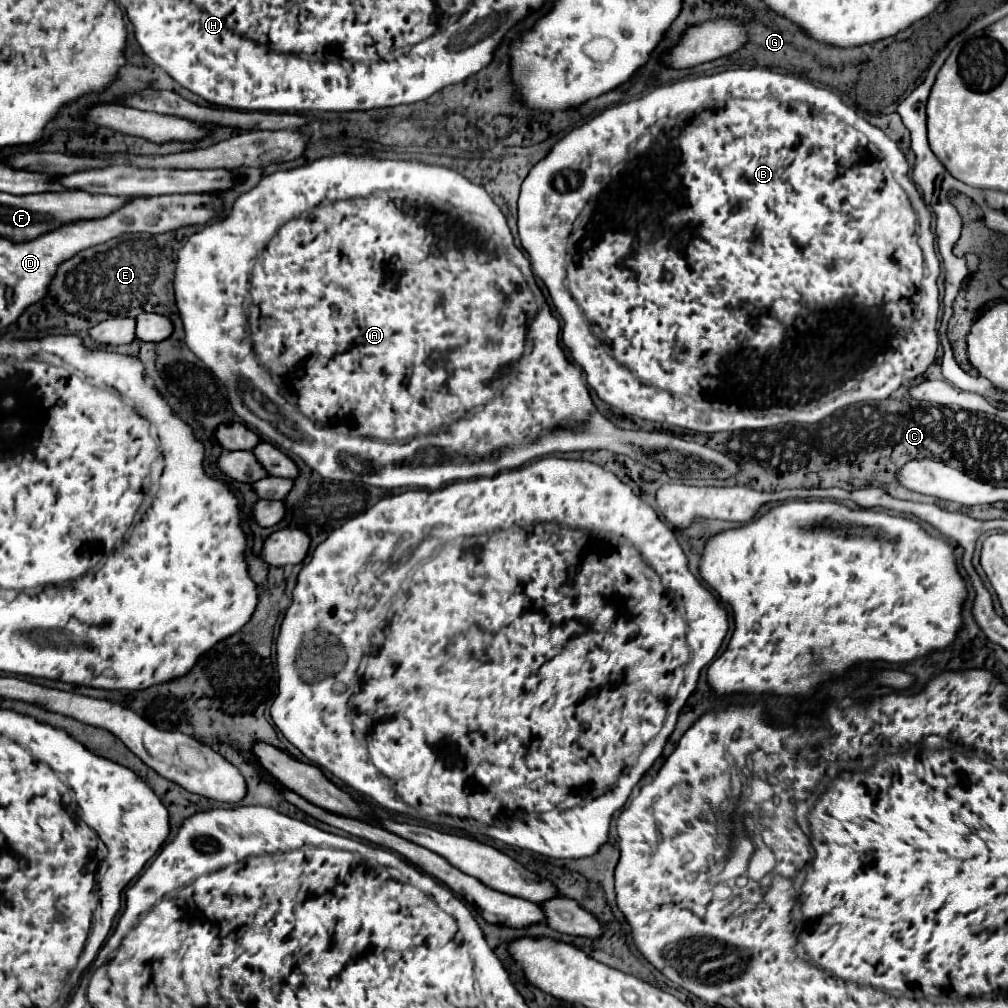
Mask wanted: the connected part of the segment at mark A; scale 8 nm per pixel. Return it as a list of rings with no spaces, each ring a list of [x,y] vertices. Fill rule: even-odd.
[[[341,153],[341,155],[331,155],[331,157],[319,157],[319,159],[311,161],[311,163],[305,163],[305,165],[301,165],[301,167],[295,167],[295,169],[289,169],[289,171],[275,171],[275,173],[263,177],[257,187],[253,187],[251,191],[247,191],[247,193],[243,193],[241,197],[237,197],[237,201],[233,203],[231,211],[227,213],[227,217],[203,225],[203,229],[199,229],[197,233],[193,233],[193,235],[187,239],[187,243],[179,249],[179,259],[177,259],[175,279],[173,279],[173,289],[175,289],[175,305],[177,305],[179,317],[181,317],[181,321],[183,321],[185,345],[215,373],[215,377],[221,381],[221,385],[227,387],[227,397],[229,397],[229,401],[231,401],[231,405],[233,405],[233,411],[243,419],[243,423],[247,423],[251,429],[255,429],[255,431],[261,435],[261,439],[271,441],[271,443],[275,443],[277,447],[281,447],[281,449],[285,449],[285,451],[289,451],[289,453],[295,453],[297,457],[301,457],[301,461],[303,461],[311,471],[317,471],[321,477],[327,477],[327,479],[333,479],[333,481],[367,483],[367,485],[381,487],[381,489],[397,489],[397,487],[415,485],[420,486],[422,489],[436,490],[441,485],[449,483],[449,481],[477,479],[477,477],[493,477],[493,475],[497,475],[499,471],[517,469],[517,467],[521,467],[521,465],[525,465],[525,463],[529,463],[529,461],[541,459],[541,457],[547,455],[547,453],[555,453],[555,451],[561,451],[561,453],[567,453],[567,451],[599,451],[599,449],[607,449],[607,451],[611,451],[611,453],[615,453],[615,455],[631,457],[633,461],[639,461],[639,463],[643,463],[643,465],[647,465],[647,467],[651,467],[651,469],[655,469],[655,471],[665,471],[671,479],[681,479],[681,481],[687,481],[687,479],[709,479],[709,477],[711,477],[711,479],[727,479],[727,477],[731,477],[731,475],[737,473],[735,461],[733,461],[731,457],[723,455],[723,453],[717,453],[717,451],[713,451],[713,449],[709,449],[709,447],[703,447],[703,445],[697,445],[697,443],[683,441],[683,439],[679,439],[679,437],[675,437],[675,435],[669,435],[669,433],[647,433],[647,431],[627,431],[627,429],[619,429],[617,425],[613,425],[607,417],[603,417],[603,415],[597,411],[597,407],[595,407],[593,401],[591,401],[588,386],[583,385],[583,381],[581,381],[581,369],[565,357],[565,353],[563,353],[563,349],[561,349],[561,345],[559,345],[559,320],[551,313],[551,309],[549,309],[545,297],[543,297],[541,290],[536,284],[529,258],[527,258],[524,252],[513,245],[513,235],[511,235],[511,231],[509,231],[509,227],[507,227],[507,221],[505,221],[501,209],[493,203],[493,199],[487,195],[487,191],[485,191],[483,187],[479,187],[479,185],[472,183],[469,179],[465,179],[459,172],[454,169],[449,169],[449,167],[443,167],[443,165],[423,163],[423,161],[415,161],[415,159],[401,161],[401,159],[379,159],[379,157],[373,157],[373,155]],[[249,299],[253,299],[253,307],[249,307],[249,327],[247,327],[247,323],[245,323],[245,303],[249,303]],[[501,371],[505,372],[505,375],[508,375],[508,373],[512,374],[511,383],[505,387],[505,391],[503,391],[501,397],[493,399],[491,383],[493,383],[495,379],[499,379],[499,373],[501,373]],[[453,421],[457,421],[457,427],[451,429],[449,423],[453,423]],[[285,423],[289,423],[289,431],[287,431],[289,435],[285,435],[285,431],[281,431],[281,429],[287,427]]]

